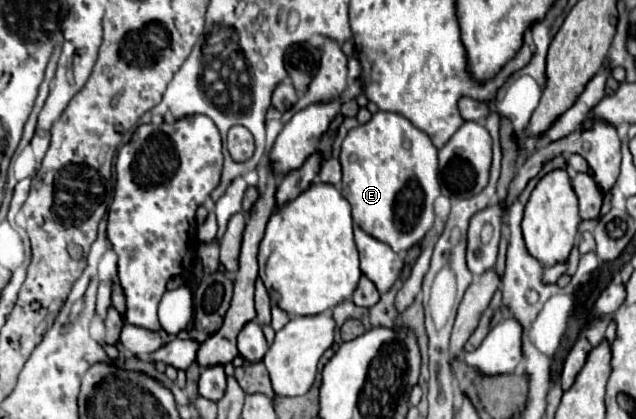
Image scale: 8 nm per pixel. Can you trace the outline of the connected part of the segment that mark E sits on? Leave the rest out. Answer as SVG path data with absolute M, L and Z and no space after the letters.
M377 111L369 123L351 129L341 147L343 165L343 197L351 203L353 221L371 237L387 243L395 253L405 253L433 227L433 203L441 195L437 179L437 149L431 139L419 131L409 119L391 111Z

